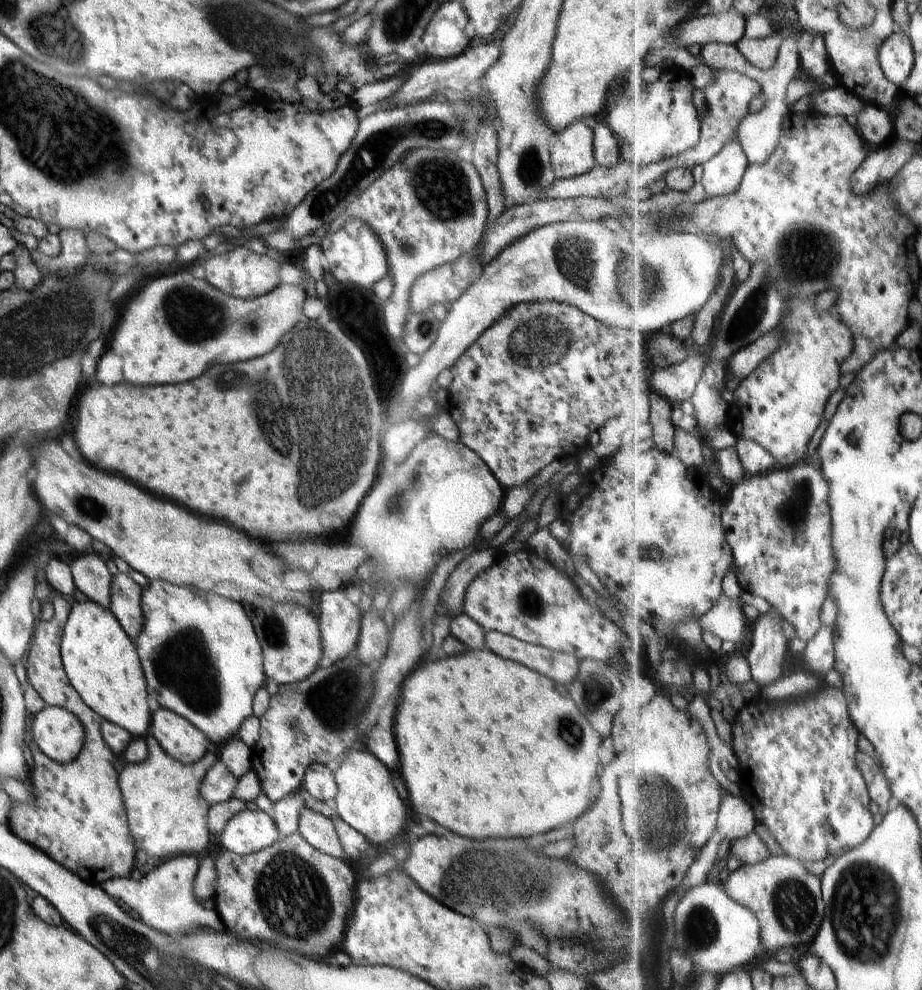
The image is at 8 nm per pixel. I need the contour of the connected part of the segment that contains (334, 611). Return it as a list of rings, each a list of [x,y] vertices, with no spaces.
[[[342,589],[321,594],[319,631],[324,658],[332,662],[354,654],[361,625],[357,604],[352,603]]]

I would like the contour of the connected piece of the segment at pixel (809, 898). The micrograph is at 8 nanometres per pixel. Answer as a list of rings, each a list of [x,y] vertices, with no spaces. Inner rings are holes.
[[[790,855],[772,856],[758,864],[743,864],[730,874],[727,891],[757,915],[762,927],[763,946],[780,951],[786,946],[813,944],[823,926],[827,905],[823,897],[823,880],[812,874]]]

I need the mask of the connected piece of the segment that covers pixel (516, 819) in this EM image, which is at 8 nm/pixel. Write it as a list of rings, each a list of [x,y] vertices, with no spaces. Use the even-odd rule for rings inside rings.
[[[490,649],[482,652],[466,652],[466,654],[445,657],[436,662],[430,662],[422,668],[414,669],[400,686],[402,690],[396,718],[394,718],[394,736],[400,752],[400,772],[410,792],[410,800],[416,812],[428,816],[436,824],[464,836],[464,838],[518,838],[526,840],[526,836],[546,833],[553,828],[559,828],[570,820],[584,814],[596,800],[599,784],[600,767],[605,761],[603,743],[599,734],[590,726],[589,720],[578,710],[569,692],[563,684],[556,684],[520,664],[504,660],[496,656]]]

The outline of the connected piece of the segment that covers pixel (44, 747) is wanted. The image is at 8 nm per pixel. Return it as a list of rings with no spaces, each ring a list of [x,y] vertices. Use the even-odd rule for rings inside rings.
[[[47,705],[37,713],[30,731],[37,747],[60,765],[76,760],[84,746],[84,725],[73,712],[59,706]]]

